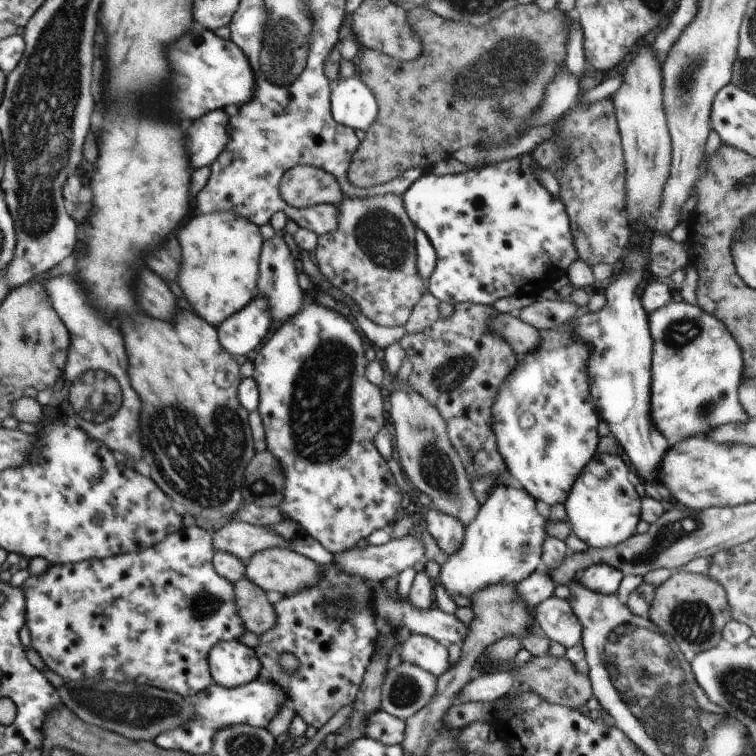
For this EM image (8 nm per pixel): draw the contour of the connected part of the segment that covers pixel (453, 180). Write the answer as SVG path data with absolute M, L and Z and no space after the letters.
M554 138L554 140L548 141L547 144L538 146L530 153L523 154L520 157L499 161L498 163L490 163L484 166L472 167L471 170L464 173L434 176L427 171L419 180L416 180L415 184L412 184L412 187L401 198L404 202L408 217L417 229L426 234L437 255L437 264L434 273L426 282L427 290L432 296L438 301L452 306L459 303L473 303L493 307L494 302L509 296L538 298L544 289L553 288L557 280L568 275L568 268L573 263L576 263L576 260L580 259L576 251L574 236L572 235L571 222L562 200L558 196L553 196L550 192L547 192L546 188L534 176L537 167L555 173L557 165L560 164L564 155L565 145Z

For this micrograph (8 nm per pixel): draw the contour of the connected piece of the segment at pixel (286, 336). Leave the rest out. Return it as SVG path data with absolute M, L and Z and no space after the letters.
M311 300L291 320L280 324L273 330L268 339L265 340L253 362L253 380L259 391L259 406L257 412L260 414L261 422L265 431L265 442L267 450L274 456L281 472L285 477L284 493L282 503L278 506L284 519L290 519L300 525L302 534L310 535L317 540L326 552L338 555L342 552L355 548L360 541L377 529L387 529L394 522L396 512L402 504L403 495L396 484L396 480L390 471L387 461L378 453L375 446L376 436L387 426L384 420L384 408L380 388L371 384L365 378L365 369L368 361L365 358L365 350L362 348L362 340L354 326L339 312Z

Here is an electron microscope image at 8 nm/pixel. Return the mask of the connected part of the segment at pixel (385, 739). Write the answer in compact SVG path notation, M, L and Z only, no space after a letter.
M380 710L369 717L365 737L376 740L384 745L401 745L405 738L406 724L400 718L395 718Z

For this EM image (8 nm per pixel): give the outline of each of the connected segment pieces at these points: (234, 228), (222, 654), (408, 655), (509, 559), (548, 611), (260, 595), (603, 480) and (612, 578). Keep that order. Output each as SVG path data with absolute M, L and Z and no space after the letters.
M233 211L194 216L178 232L182 262L178 284L193 312L218 328L256 296L259 257L263 246L259 227Z
M239 640L223 641L211 649L207 659L214 683L238 687L258 679L261 663L255 651Z
M412 634L404 642L400 654L402 661L417 665L436 678L451 668L447 648L425 635Z
M494 486L492 493L484 504L481 504L478 515L471 524L465 526L465 536L461 548L449 556L447 562L441 567L439 584L445 592L454 599L455 596L463 596L472 599L477 593L495 585L518 585L530 574L542 567L541 547L547 533L545 525L547 520L536 510L537 501L529 496L523 489L510 486Z
M549 597L532 614L539 630L550 642L570 649L581 641L582 626L568 600Z
M244 577L233 584L233 592L235 611L246 631L260 637L265 631L274 627L276 614L262 588Z
M597 453L592 458L592 461L572 486L565 508L571 531L588 547L596 547L597 549L616 547L625 542L630 536L637 533L636 526L641 519L641 498L636 493L634 479L631 478L626 464L617 455Z
M598 564L590 566L578 580L588 591L600 595L616 595L622 579L620 570L611 568L608 564Z

